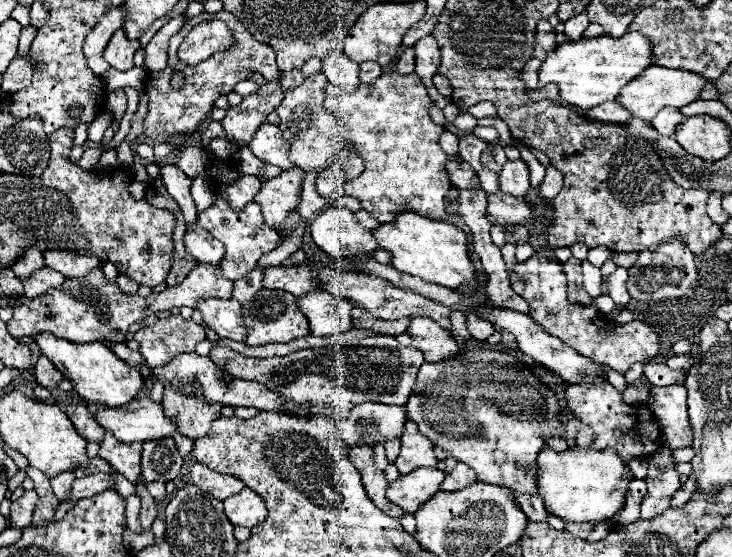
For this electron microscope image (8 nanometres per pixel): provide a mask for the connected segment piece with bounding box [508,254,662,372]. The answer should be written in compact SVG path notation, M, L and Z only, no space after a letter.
M534 254L524 264L508 268L508 276L512 282L512 290L528 302L528 314L534 318L534 322L548 334L560 338L578 354L594 362L608 364L618 372L626 372L634 362L650 362L660 354L662 340L652 330L652 326L644 322L630 322L622 326L612 324L606 320L608 316L598 312L594 306L570 304L566 300L566 274L558 260L546 258L544 254Z

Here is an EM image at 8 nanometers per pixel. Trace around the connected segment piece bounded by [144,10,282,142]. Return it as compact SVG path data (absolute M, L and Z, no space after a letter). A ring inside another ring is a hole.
M220 10L216 16L208 14L208 12L202 12L198 14L196 18L190 18L182 30L178 34L172 36L170 40L170 46L168 46L168 66L164 70L158 70L158 72L146 72L146 78L144 78L144 90L150 98L150 110L148 110L148 116L144 120L144 128L146 128L146 136L154 142L168 142L168 140L176 140L180 136L194 136L198 132L198 126L200 122L208 116L208 112L212 110L214 102L218 96L222 94L228 94L234 90L234 86L246 78L250 78L254 72L262 74L266 82L270 80L278 80L280 78L280 70L276 66L276 54L272 48L268 48L266 44L260 44L258 40L254 40L250 36L250 32L246 32L246 28L240 24L240 20L236 20L236 16L230 16L226 10ZM204 20L224 20L228 24L228 28L232 30L234 38L236 38L236 46L232 46L230 50L226 52L216 52L214 56L210 56L208 60L196 64L196 66L186 66L178 60L176 56L176 50L180 46L180 42L186 38L186 34L200 22ZM166 72L174 74L174 72L182 72L184 76L184 86L182 88L172 88L170 86L170 80L166 80Z

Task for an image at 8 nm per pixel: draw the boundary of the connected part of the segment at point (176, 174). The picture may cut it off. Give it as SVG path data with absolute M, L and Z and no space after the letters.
M164 164L161 168L161 178L168 193L182 210L186 226L194 226L196 206L190 196L190 178L176 164Z

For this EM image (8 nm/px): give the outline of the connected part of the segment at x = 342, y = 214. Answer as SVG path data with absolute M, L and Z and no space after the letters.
M326 208L320 212L310 224L310 234L320 250L342 264L368 256L378 248L372 232L362 228L346 208Z

